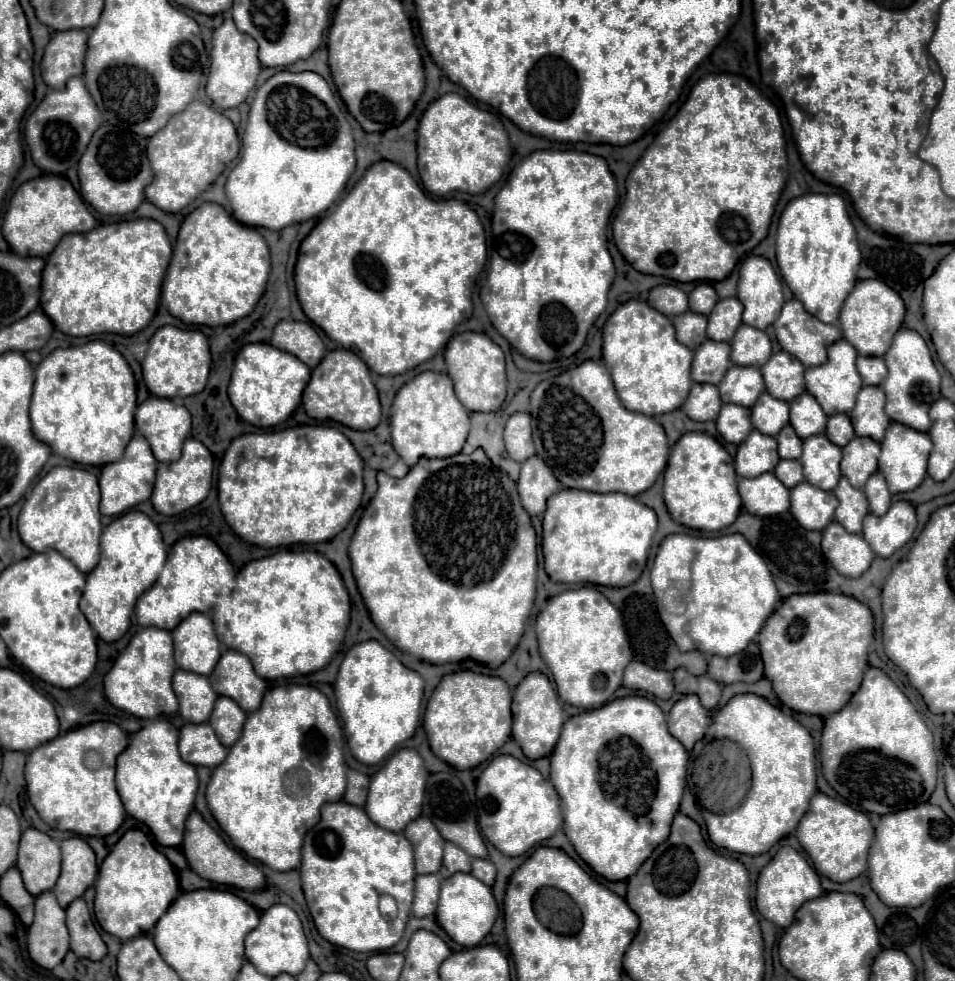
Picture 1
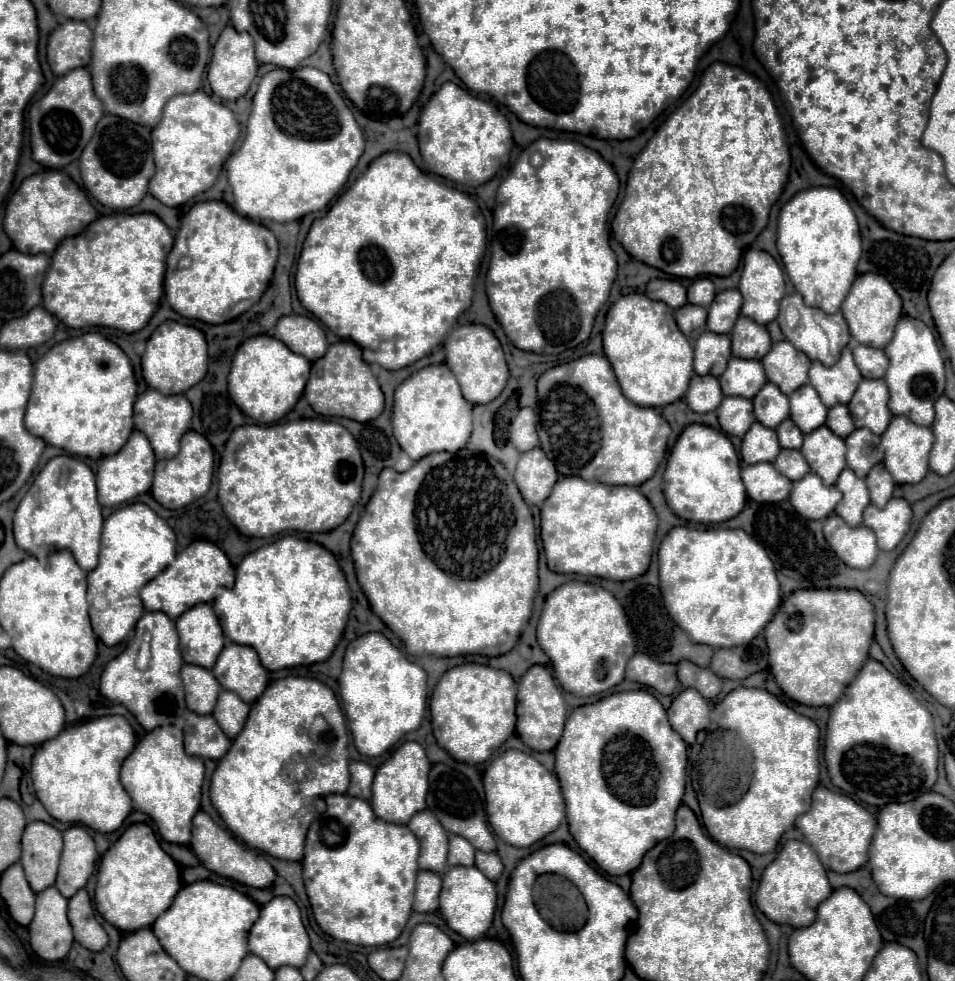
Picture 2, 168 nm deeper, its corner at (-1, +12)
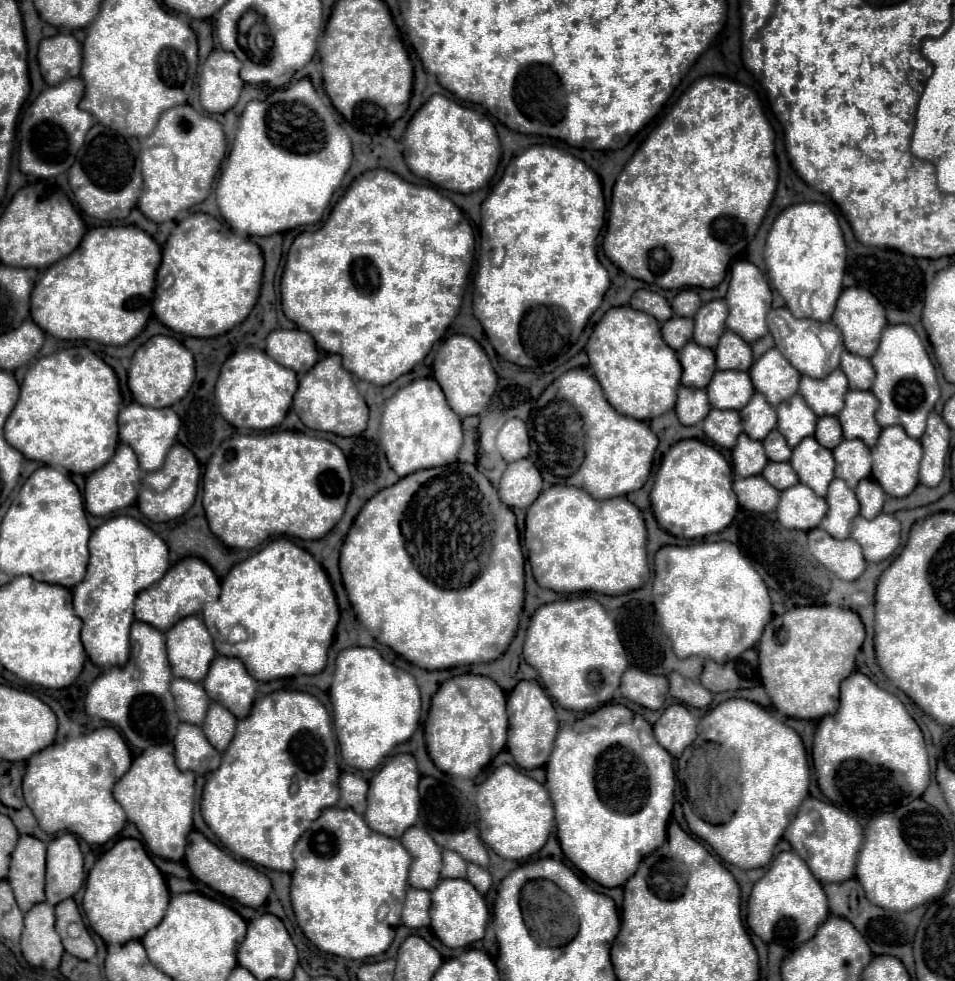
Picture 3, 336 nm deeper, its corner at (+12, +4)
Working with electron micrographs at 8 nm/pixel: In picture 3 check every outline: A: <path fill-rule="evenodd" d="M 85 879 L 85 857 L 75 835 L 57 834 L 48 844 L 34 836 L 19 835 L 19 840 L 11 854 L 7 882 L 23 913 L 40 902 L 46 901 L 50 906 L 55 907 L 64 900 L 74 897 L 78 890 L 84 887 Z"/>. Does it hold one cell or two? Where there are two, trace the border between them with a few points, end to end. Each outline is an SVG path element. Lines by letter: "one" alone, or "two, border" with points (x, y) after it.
A: two, border (47, 844), (44, 872), (44, 897), (46, 900)

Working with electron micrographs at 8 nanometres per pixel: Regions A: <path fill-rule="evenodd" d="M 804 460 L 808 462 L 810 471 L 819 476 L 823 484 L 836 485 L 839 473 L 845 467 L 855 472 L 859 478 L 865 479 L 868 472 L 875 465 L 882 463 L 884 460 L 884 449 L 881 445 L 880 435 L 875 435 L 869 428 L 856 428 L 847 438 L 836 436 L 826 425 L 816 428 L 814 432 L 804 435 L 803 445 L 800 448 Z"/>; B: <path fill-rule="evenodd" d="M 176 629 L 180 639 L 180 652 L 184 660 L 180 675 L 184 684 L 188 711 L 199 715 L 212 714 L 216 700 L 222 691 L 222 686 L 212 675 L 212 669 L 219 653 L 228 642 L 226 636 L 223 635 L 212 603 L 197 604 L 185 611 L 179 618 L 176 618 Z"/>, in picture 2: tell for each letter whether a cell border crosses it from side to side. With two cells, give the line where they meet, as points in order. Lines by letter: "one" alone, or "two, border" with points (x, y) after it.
A: two, border (844, 439), (845, 453), (846, 466)
B: two, border (184, 663), (193, 663), (211, 669)

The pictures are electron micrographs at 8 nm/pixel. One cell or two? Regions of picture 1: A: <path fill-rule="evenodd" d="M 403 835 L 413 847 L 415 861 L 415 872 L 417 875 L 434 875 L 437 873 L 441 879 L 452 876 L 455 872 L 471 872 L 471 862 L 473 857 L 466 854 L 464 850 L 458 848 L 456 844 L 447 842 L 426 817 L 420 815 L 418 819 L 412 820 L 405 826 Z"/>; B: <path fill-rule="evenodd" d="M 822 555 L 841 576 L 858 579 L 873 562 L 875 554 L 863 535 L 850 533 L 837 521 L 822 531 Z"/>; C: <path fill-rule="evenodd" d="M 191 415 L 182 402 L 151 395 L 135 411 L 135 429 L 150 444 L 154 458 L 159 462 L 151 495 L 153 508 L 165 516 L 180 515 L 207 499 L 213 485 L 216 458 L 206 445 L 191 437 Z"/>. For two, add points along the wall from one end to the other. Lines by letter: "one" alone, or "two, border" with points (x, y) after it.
A: two, border (445, 841), (442, 857), (437, 873)
B: one
C: two, border (190, 437), (182, 444), (180, 455), (177, 459), (159, 463)

